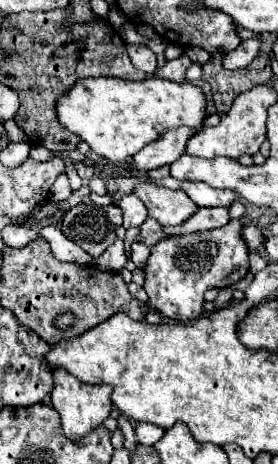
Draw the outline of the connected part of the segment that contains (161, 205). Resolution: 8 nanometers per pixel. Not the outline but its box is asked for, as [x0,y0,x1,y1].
[134,180,196,226]

